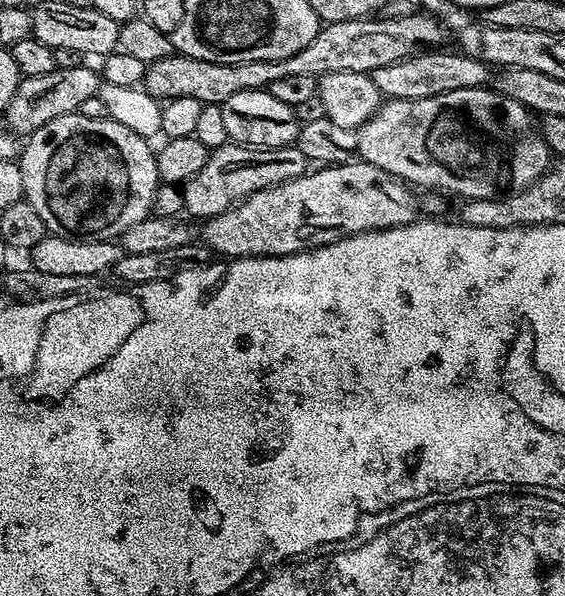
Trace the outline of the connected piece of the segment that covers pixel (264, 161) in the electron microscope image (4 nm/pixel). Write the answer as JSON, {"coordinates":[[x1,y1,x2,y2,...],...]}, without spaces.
{"coordinates":[[236,143,219,146,210,152,205,165,184,183,181,194,185,213,190,218,201,217,200,219,223,215,223,211,235,207,240,201,246,201,255,195,255,191,263,191,272,185,302,177,310,165,311,162,303,155,303,151,293,145,274,149,255,149,251,145]]}

